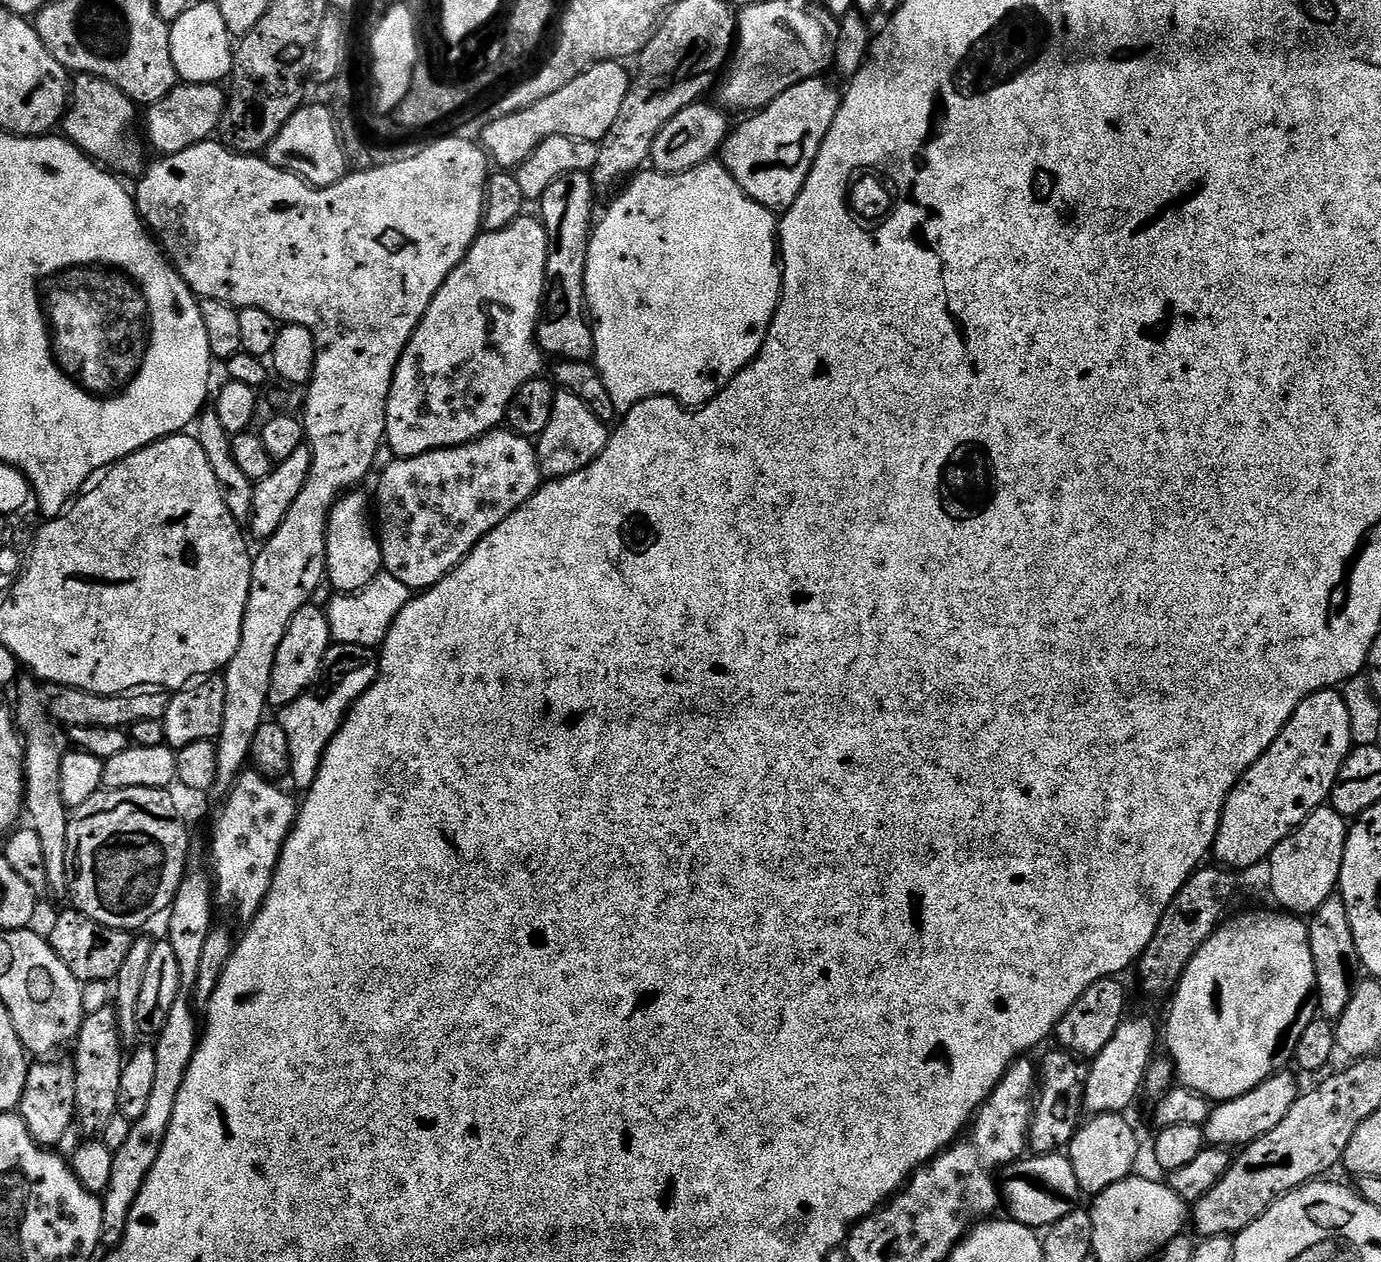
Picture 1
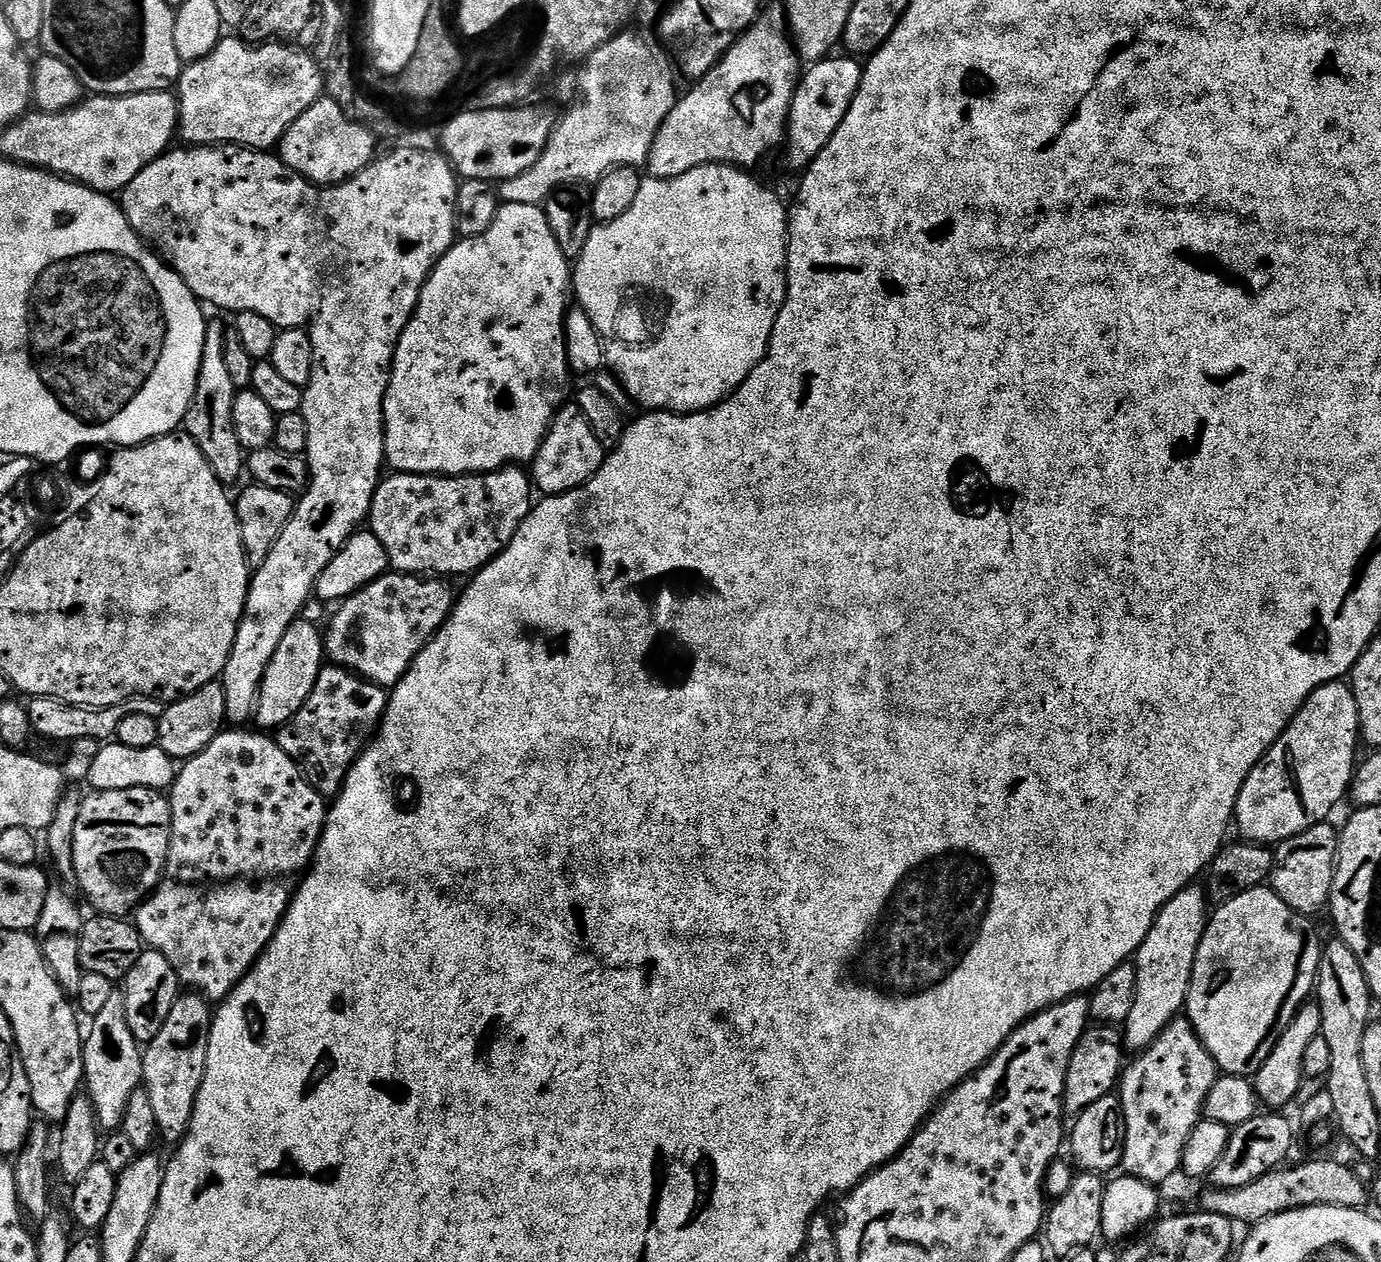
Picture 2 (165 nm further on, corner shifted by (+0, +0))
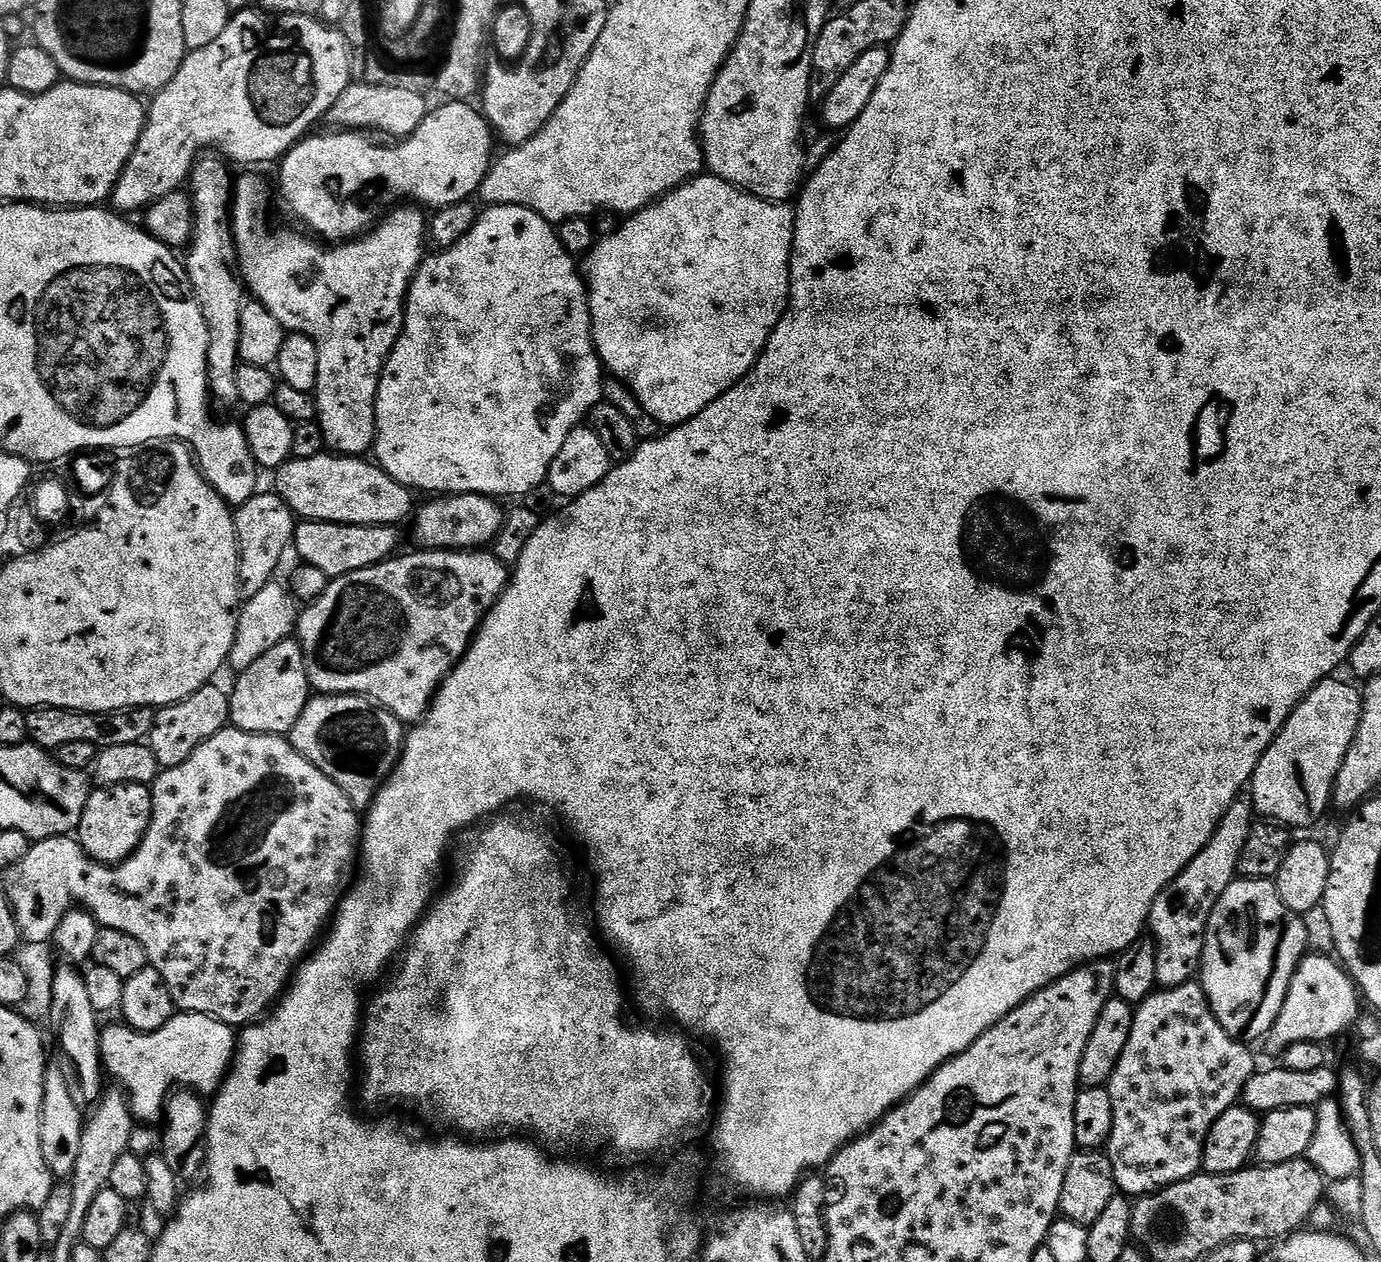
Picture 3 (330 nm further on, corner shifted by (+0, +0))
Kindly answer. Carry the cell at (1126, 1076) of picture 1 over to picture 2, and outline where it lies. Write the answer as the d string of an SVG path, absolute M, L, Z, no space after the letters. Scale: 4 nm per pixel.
M1203 887L1183 888L1156 915L1150 934L1142 942L1134 957L1136 966L1136 993L1134 1007L1122 1025L1124 1043L1129 1049L1149 1048L1162 1034L1171 1020L1185 1011L1190 990L1190 978L1194 974L1194 958L1198 958L1198 946L1208 928L1210 901Z

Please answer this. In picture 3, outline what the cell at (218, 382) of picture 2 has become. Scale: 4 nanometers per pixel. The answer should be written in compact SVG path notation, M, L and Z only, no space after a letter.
M216 154L201 155L192 167L192 234L186 248L186 267L192 295L200 304L208 331L208 390L211 399L215 403L217 400L224 408L240 404L238 334L242 330L242 310L246 303L246 288L238 275L236 242L232 239L232 226L229 223L234 191L231 170Z

